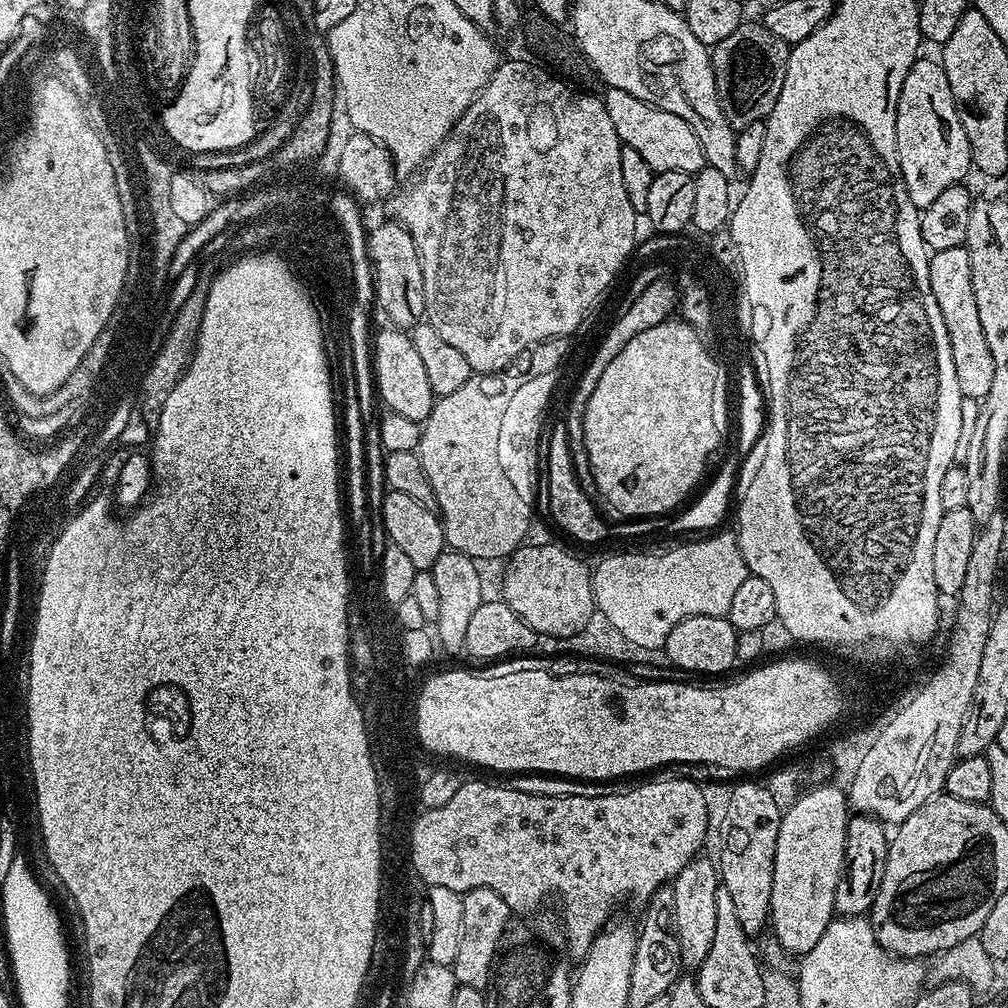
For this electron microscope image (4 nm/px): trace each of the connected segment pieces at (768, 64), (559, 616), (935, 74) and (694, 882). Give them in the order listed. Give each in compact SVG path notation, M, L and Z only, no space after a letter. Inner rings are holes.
M763 22L740 24L734 34L729 34L711 49L718 102L733 128L739 130L750 126L750 122L767 121L774 110L774 102L778 102L778 94L782 94L789 51L790 45L778 38L774 30L766 30Z
M528 542L517 548L507 561L503 601L540 636L575 632L588 619L591 608L588 581L577 558L556 544Z
M918 58L910 66L910 74L906 74L906 82L902 82L902 94L898 94L896 111L896 149L898 166L906 182L906 194L910 194L910 202L914 202L918 210L930 206L930 202L934 202L942 190L961 183L965 179L963 176L973 171L970 142L966 138L966 130L962 130L962 118L956 109L954 94L950 94L946 70L939 59Z
M705 858L692 860L679 872L670 887L674 894L672 903L672 925L678 938L680 963L685 969L695 970L706 962L706 954L710 954L710 946L714 943L716 929L716 907L718 890L722 887L717 865Z

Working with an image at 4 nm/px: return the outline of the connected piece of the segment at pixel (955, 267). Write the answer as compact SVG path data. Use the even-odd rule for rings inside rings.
M967 247L932 252L928 269L930 290L934 290L934 302L938 302L938 310L942 310L942 322L946 322L946 334L954 354L958 390L963 396L981 401L990 390L990 382L994 382L994 358L990 358L990 346L986 346L986 334L982 334L982 321L978 319L978 302L974 302L974 282Z

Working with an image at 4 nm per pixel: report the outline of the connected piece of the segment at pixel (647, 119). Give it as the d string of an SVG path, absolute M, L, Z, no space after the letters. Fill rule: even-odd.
M608 88L602 99L606 114L610 114L610 122L614 122L614 130L621 145L638 150L638 154L642 154L642 158L650 162L653 173L678 170L695 174L705 167L698 134L694 134L694 130L690 130L690 126L686 126L686 122L682 122L678 114L670 114L666 110L642 102L642 98L634 98L634 94L626 94L626 90L617 88Z

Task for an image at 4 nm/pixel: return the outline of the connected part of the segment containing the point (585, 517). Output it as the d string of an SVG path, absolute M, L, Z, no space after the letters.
M567 419L556 421L546 440L546 492L548 494L548 510L555 524L572 539L584 544L596 544L608 534L605 522L598 518L595 506L580 486L574 470L574 453L569 450L569 428Z

